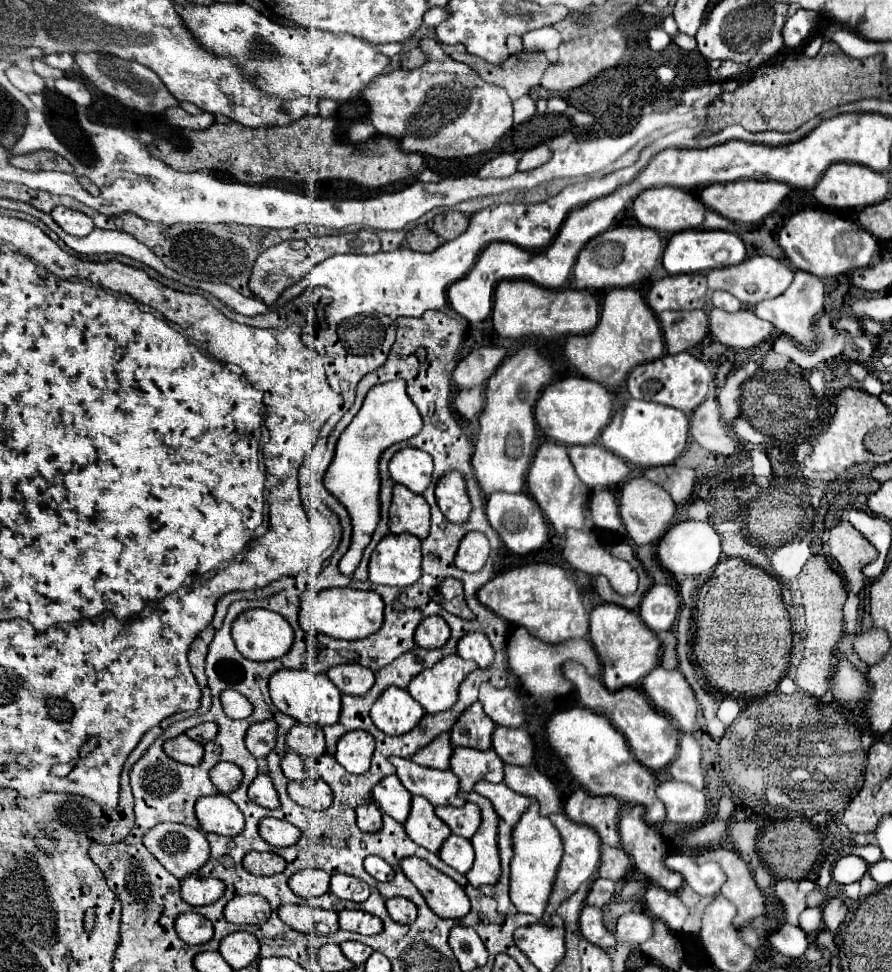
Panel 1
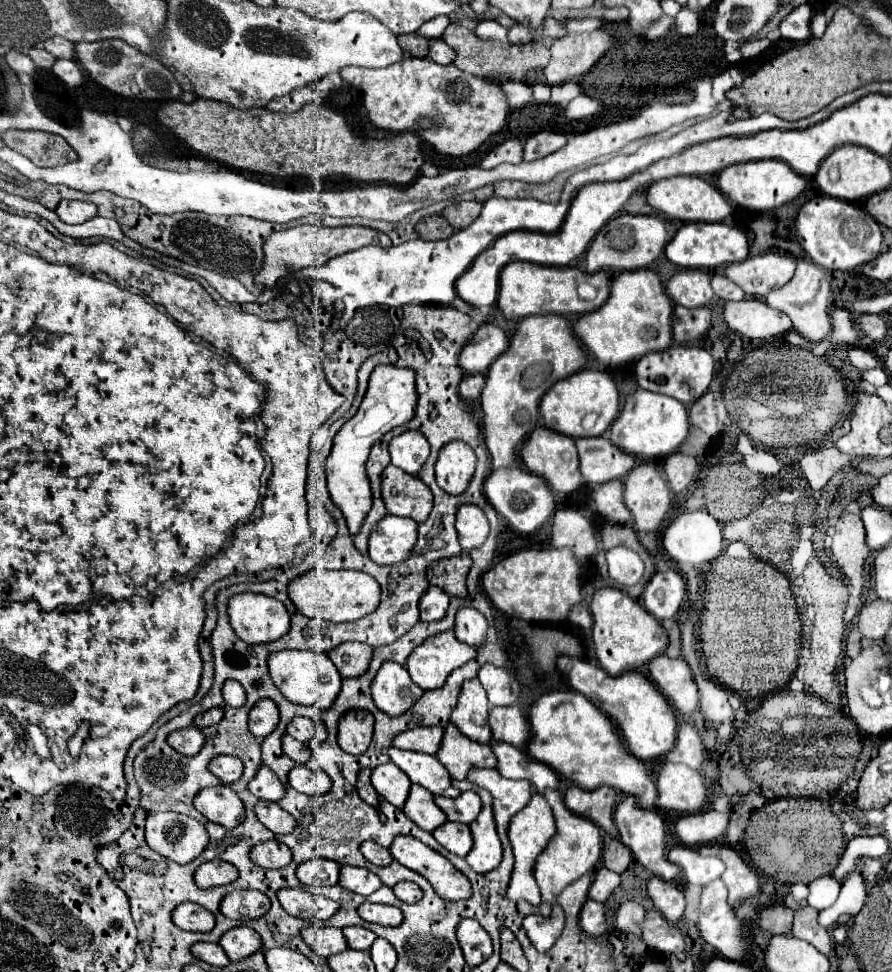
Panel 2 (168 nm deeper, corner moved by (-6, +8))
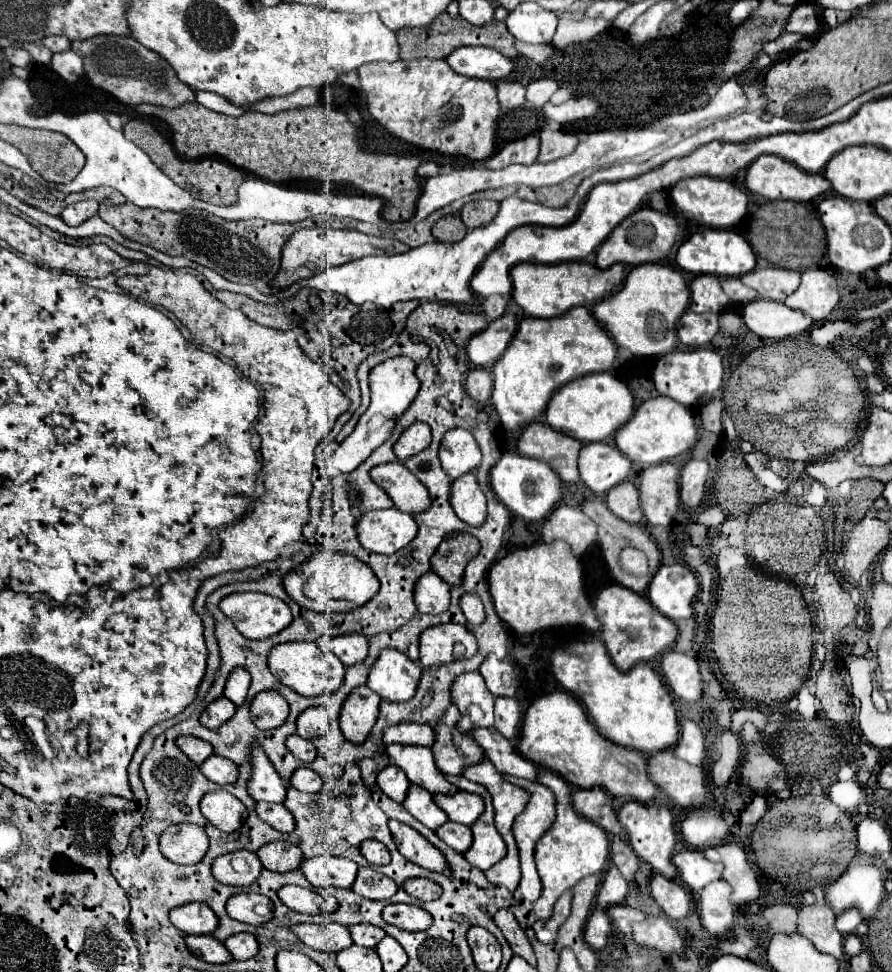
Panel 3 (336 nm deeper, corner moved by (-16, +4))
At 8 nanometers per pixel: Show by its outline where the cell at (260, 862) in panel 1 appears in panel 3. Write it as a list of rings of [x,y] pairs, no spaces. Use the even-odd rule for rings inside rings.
[[[284,840],[264,844],[256,854],[258,854],[262,866],[266,870],[274,870],[274,872],[298,870],[304,860],[304,854],[300,852],[300,848],[294,846],[292,842],[284,842]]]

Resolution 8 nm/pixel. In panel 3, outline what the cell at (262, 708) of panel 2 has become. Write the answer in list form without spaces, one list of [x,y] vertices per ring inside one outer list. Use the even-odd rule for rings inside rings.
[[[276,690],[260,692],[250,706],[252,722],[258,730],[272,730],[286,722],[288,718],[288,702]]]

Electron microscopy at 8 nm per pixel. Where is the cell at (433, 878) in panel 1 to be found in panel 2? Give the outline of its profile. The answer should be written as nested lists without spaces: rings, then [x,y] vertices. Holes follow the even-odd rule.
[[[398,836],[392,842],[390,852],[402,866],[422,874],[440,898],[458,902],[472,896],[470,880],[462,872],[458,872],[444,856],[440,856],[420,840],[412,836]]]

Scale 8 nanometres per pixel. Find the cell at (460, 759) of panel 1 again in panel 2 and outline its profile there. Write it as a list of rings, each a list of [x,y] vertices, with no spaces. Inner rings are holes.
[[[448,724],[438,750],[438,760],[446,766],[452,778],[466,780],[470,768],[496,768],[496,756],[490,744],[478,744]]]

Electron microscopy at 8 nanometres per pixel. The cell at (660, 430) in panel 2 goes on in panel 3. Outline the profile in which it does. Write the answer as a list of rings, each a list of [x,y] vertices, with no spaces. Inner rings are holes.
[[[658,396],[658,398],[646,400],[642,406],[638,406],[638,410],[628,420],[628,424],[624,424],[624,428],[620,428],[616,432],[614,440],[616,440],[616,446],[620,448],[620,452],[624,452],[624,456],[628,456],[628,460],[646,468],[646,466],[666,462],[674,456],[680,456],[682,452],[686,452],[696,442],[696,424],[694,424],[694,416],[688,408],[684,408],[676,400]]]

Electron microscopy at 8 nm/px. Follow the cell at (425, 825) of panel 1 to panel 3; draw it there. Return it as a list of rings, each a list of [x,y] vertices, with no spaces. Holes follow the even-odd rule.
[[[412,784],[408,788],[408,796],[404,800],[404,808],[416,818],[420,820],[424,826],[436,830],[440,824],[444,824],[448,820],[446,812],[440,810],[430,792],[424,792],[424,788],[416,788],[416,784]]]

